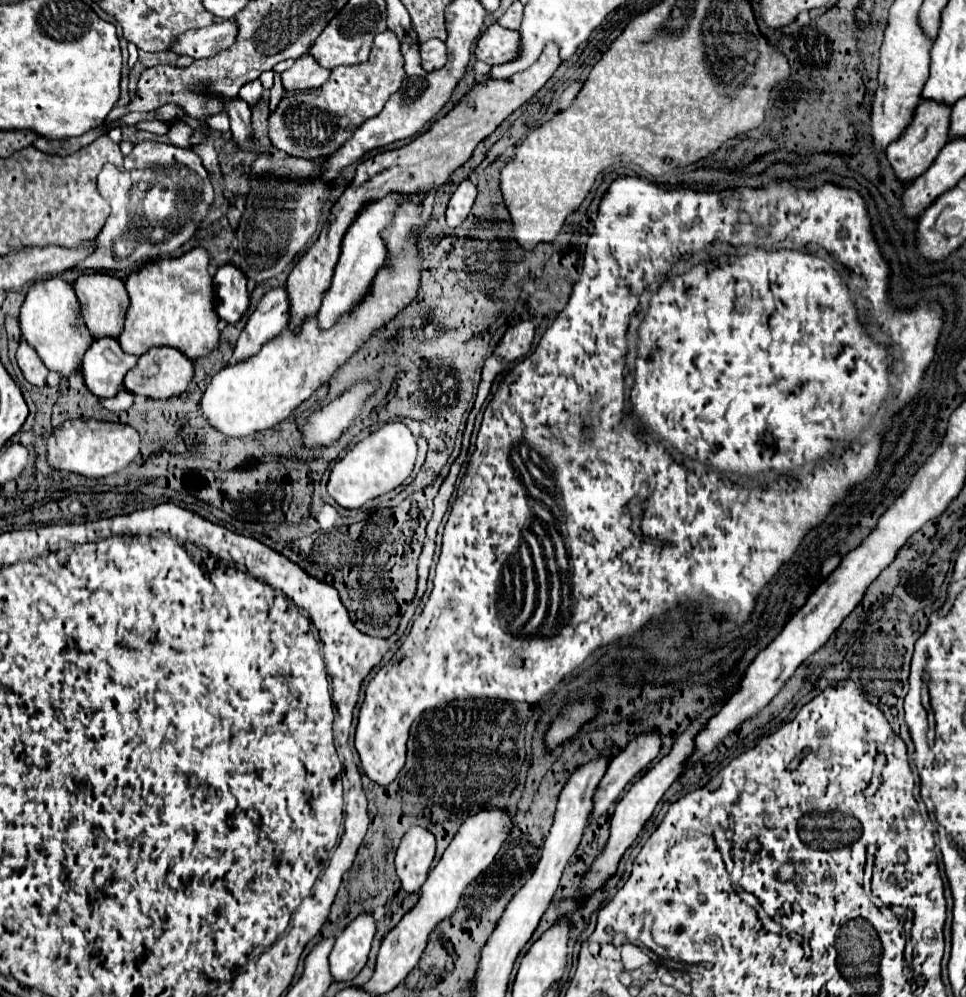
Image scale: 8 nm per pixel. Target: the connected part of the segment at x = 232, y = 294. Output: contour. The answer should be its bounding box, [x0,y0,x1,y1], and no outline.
[214,263,248,323]

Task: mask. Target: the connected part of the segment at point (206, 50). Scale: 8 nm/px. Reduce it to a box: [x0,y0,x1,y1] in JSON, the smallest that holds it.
[170,21,238,59]

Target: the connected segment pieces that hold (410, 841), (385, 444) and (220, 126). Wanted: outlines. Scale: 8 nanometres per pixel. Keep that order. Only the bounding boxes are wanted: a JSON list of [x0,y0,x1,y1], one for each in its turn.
[[396,827,434,895],[328,421,416,509],[208,113,230,133]]

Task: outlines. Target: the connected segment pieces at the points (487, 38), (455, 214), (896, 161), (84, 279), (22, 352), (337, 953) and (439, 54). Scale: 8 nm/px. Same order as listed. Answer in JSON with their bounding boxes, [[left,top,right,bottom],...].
[[476,23,520,65],[446,179,476,227],[886,101,950,185],[74,273,130,339],[16,341,48,387],[328,915,374,981],[420,39,446,71]]

